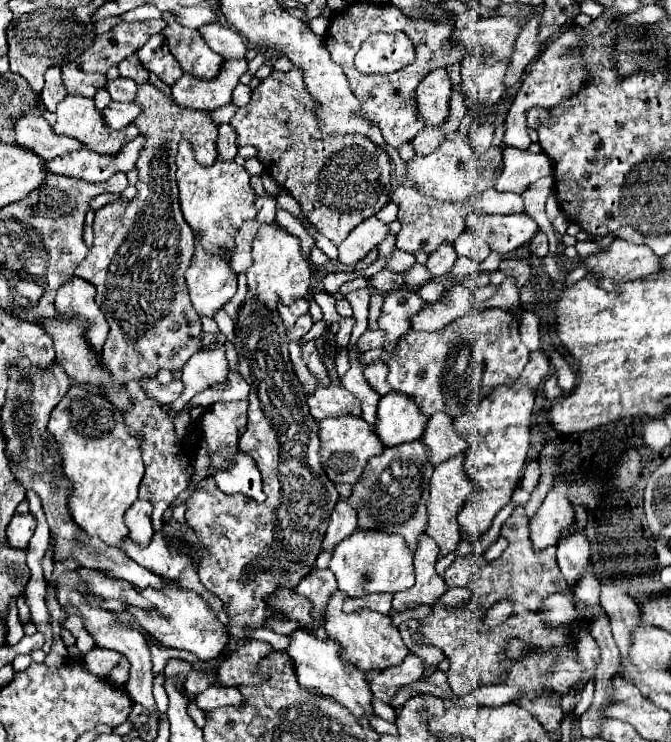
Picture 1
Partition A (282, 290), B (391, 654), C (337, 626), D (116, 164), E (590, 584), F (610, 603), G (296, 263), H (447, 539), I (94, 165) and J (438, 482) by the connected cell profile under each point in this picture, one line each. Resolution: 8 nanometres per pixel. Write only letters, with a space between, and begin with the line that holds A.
A G
B C
D I
E
F
H J

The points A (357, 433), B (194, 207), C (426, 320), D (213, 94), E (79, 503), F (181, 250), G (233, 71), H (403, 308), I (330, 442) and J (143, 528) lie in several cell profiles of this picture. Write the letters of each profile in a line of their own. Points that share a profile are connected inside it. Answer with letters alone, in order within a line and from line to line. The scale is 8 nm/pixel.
A I
B
C
D G
E
F
H
J

